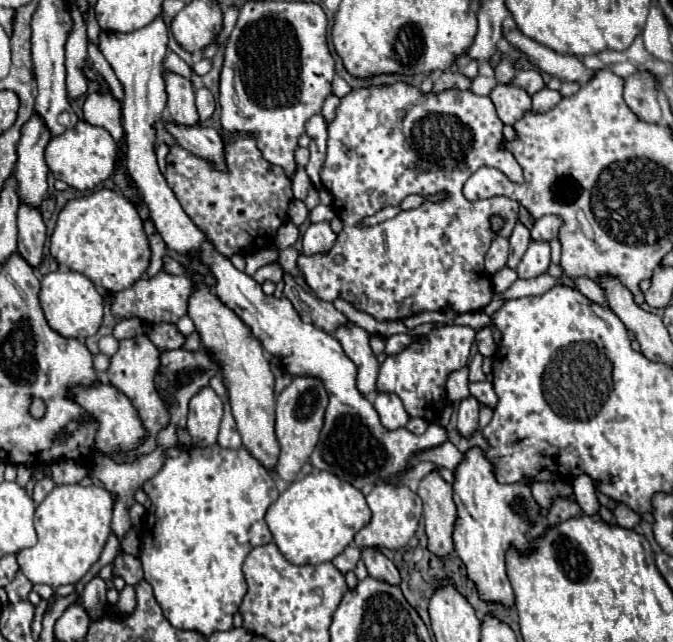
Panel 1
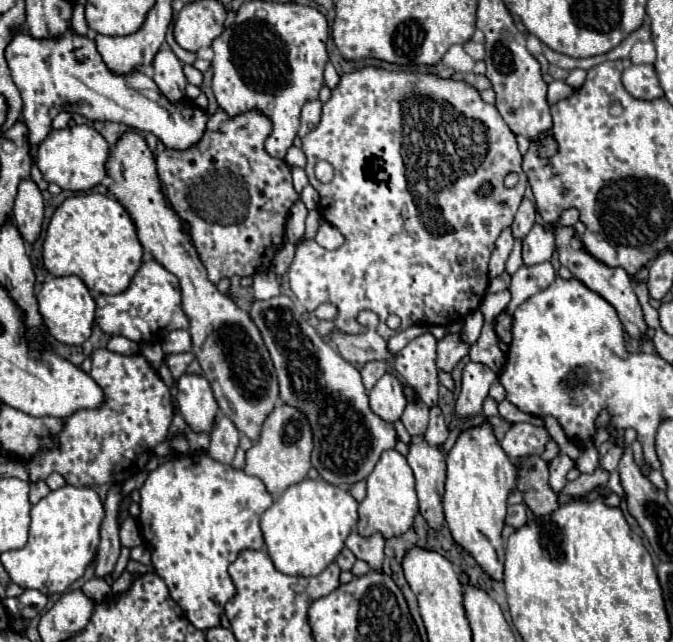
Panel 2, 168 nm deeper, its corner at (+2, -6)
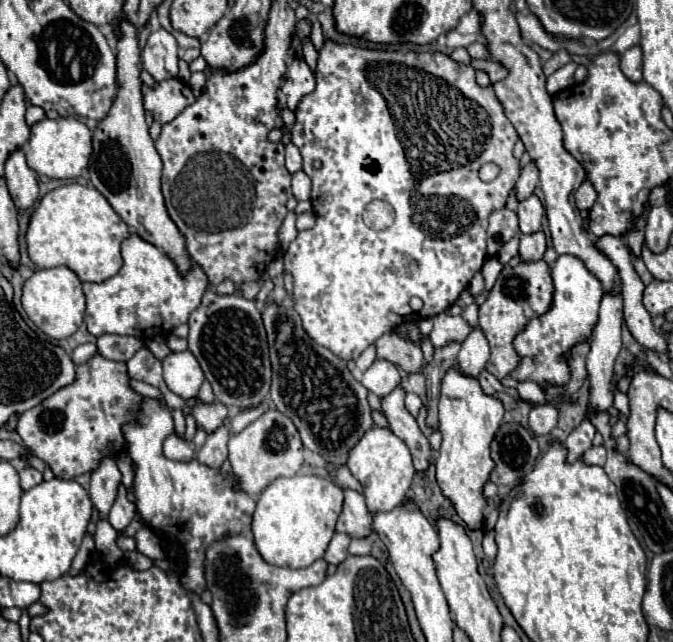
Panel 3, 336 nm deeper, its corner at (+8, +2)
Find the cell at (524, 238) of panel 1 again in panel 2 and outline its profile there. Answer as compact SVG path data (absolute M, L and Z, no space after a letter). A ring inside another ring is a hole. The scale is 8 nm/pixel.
M525 198L525 200L521 202L517 214L515 214L513 224L511 224L511 232L513 232L515 240L523 240L523 238L529 234L529 230L531 230L533 224L535 224L535 218L537 218L537 212L535 212L531 200Z

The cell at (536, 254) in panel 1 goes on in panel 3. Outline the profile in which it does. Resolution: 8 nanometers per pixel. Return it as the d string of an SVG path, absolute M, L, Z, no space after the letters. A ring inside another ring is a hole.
M531 194L529 198L525 198L525 200L519 202L517 214L519 214L519 226L521 226L521 232L533 234L533 230L539 230L539 228L541 228L543 204L541 204L541 200L539 200L535 194Z

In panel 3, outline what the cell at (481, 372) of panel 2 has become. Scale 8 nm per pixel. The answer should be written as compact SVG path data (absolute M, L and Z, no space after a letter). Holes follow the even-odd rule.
M473 328L469 336L461 344L461 352L457 356L457 364L465 374L479 376L479 372L485 368L489 360L489 342L481 328Z

